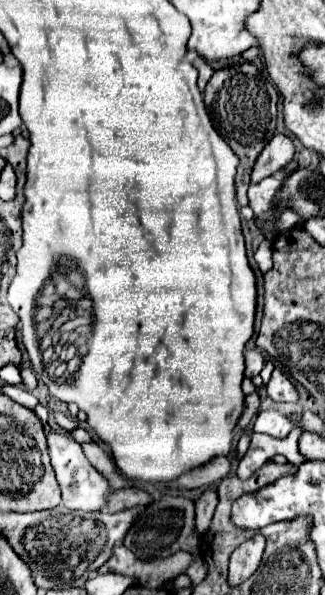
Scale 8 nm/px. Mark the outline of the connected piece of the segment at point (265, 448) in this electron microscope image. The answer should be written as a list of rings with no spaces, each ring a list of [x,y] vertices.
[[[295,427],[285,438],[272,438],[272,436],[266,436],[266,434],[252,434],[250,448],[238,464],[238,478],[240,480],[250,478],[274,454],[286,454],[286,458],[292,464],[308,462],[306,456],[298,450],[298,440],[300,440],[303,431],[302,428]]]

